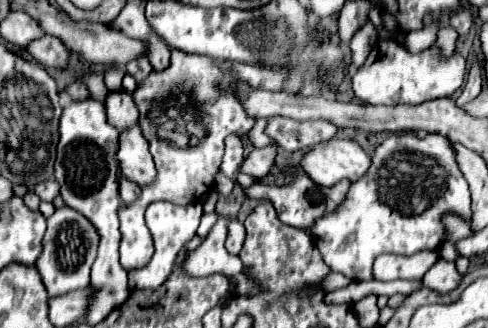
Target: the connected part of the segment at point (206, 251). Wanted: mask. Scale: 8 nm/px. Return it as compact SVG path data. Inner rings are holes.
M218 216L218 222L214 224L214 228L208 232L208 236L204 238L204 242L192 250L184 262L184 270L190 276L210 276L210 274L224 274L228 278L236 276L238 272L242 272L242 262L238 256L232 256L226 248L224 248L224 240L226 240L226 222L230 218L226 216Z

